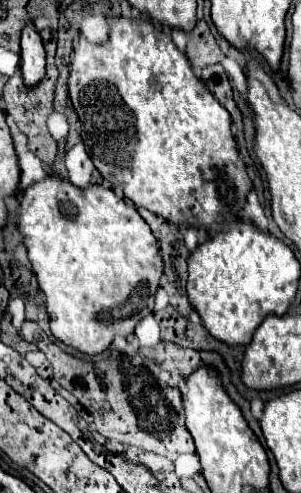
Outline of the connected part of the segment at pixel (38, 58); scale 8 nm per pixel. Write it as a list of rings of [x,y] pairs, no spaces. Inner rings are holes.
[[[27,23],[21,33],[21,71],[23,79],[31,85],[41,81],[45,75],[45,49],[33,23]]]

